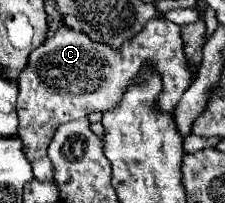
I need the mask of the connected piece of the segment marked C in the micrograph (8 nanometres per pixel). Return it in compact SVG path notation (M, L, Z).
M166 17L150 19L138 35L124 41L118 49L94 41L82 31L62 27L54 37L46 39L30 53L26 67L18 77L20 95L16 109L20 117L18 135L24 141L26 157L32 163L38 181L54 181L54 165L46 151L58 125L86 119L96 111L114 109L114 105L122 101L122 93L142 75L144 65L162 77L162 93L158 95L156 109L160 113L174 111L196 73L184 55L180 25Z

